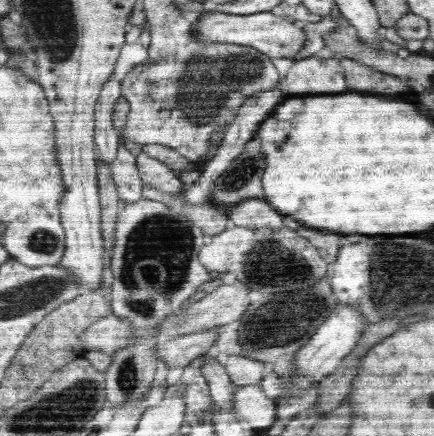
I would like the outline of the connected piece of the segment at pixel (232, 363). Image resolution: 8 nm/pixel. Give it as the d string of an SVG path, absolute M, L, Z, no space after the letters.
M230 355L223 357L227 376L237 387L251 384L259 384L263 375L267 372L267 365L255 358L247 358L242 355Z

